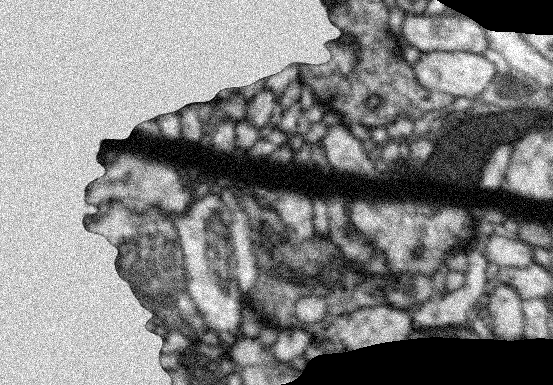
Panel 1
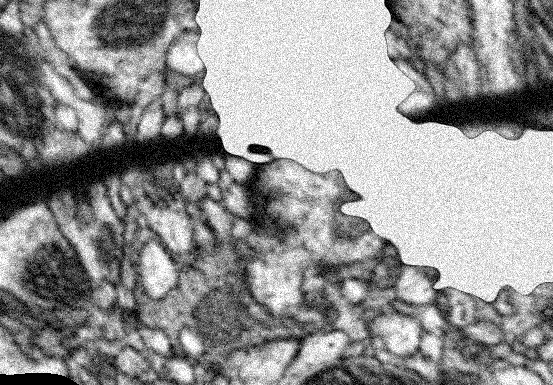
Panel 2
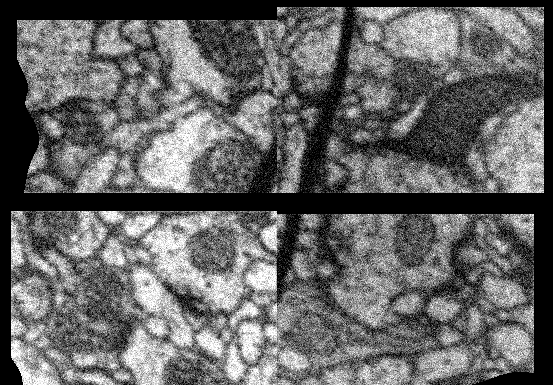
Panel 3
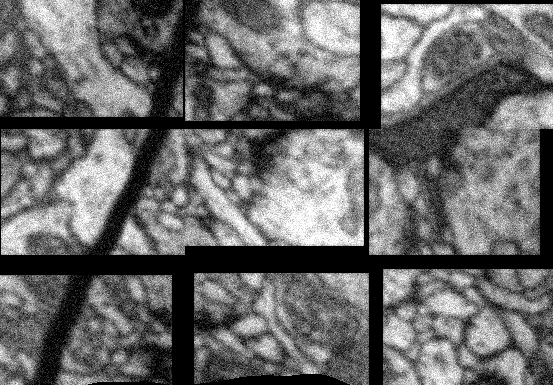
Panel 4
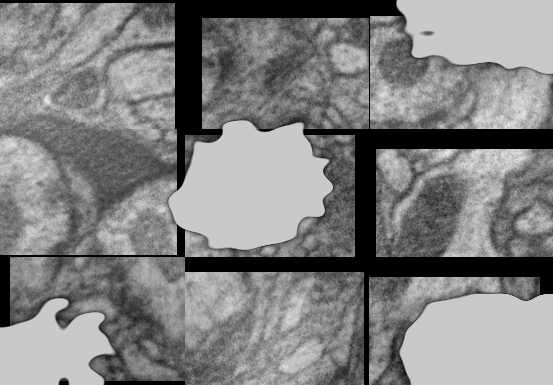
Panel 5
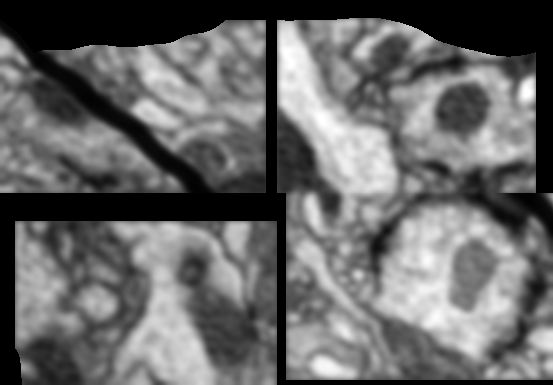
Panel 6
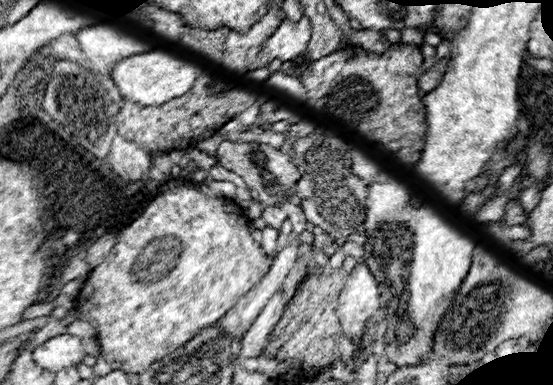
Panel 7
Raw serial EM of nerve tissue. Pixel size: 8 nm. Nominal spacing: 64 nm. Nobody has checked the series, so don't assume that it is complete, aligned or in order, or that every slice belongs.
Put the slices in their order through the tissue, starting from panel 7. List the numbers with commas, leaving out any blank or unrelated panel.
7, 4, 6, 5, 1, 3, 2

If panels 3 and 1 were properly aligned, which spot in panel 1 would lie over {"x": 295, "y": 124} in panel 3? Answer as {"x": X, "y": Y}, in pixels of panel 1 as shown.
{"x": 289, "y": 130}

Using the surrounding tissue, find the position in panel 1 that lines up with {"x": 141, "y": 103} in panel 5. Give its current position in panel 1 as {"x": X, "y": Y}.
{"x": 452, "y": 96}

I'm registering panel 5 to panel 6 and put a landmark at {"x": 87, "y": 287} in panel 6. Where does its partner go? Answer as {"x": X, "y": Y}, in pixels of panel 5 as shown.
{"x": 545, "y": 209}

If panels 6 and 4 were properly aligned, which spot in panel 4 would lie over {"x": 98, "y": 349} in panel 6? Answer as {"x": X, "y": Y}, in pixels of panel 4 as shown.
{"x": 29, "y": 182}

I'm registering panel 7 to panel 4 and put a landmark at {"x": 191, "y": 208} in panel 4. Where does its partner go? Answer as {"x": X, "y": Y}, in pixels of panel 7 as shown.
{"x": 313, "y": 258}

